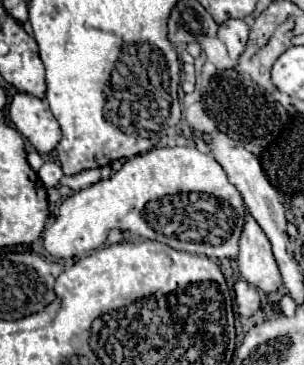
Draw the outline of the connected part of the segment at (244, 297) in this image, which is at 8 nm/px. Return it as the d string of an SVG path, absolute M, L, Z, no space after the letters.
M235 281L233 291L235 291L235 301L237 301L237 313L243 317L251 317L261 305L257 287L253 287L247 281Z

